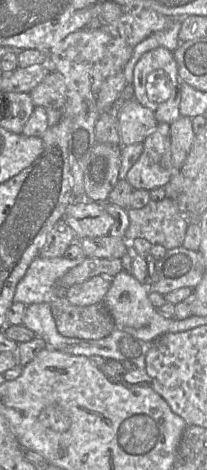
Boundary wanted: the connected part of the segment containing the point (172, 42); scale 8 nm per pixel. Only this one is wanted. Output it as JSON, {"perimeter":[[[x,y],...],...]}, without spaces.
{"perimeter":[[[173,18],[171,25],[167,29],[153,33],[135,46],[131,58],[123,68],[128,84],[133,85],[134,67],[143,54],[158,47],[165,47],[172,52],[179,47],[178,33],[181,27],[181,19]]]}

